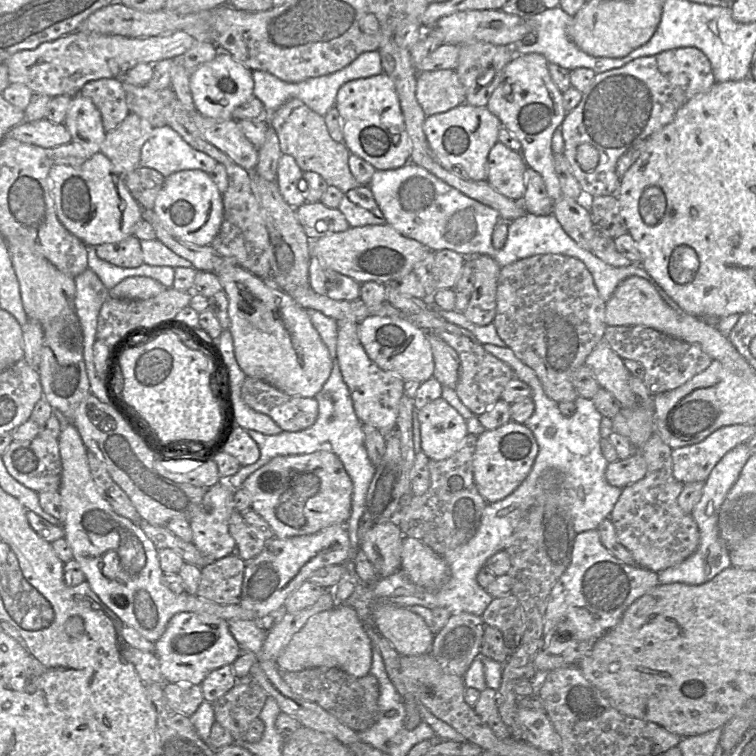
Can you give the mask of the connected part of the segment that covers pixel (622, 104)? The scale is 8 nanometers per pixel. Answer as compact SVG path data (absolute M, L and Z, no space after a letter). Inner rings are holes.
M691 46L639 57L619 68L595 74L589 86L583 91L580 103L567 113L561 125L564 138L563 153L581 186L584 197L617 195L620 177L616 173L616 165L619 157L632 145L646 140L649 135L670 123L688 100L708 91L715 83L710 60L700 49ZM583 143L591 144L599 151L599 164L591 171L584 171L577 160L577 148Z

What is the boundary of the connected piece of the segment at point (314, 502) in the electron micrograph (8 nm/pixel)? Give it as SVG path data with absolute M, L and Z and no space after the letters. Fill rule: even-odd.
M332 452L276 456L253 472L242 487L251 500L251 508L271 526L277 538L309 535L333 524L346 524L351 515L353 484L341 460Z

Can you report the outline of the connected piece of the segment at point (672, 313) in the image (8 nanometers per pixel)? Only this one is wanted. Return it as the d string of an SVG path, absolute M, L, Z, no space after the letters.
M631 276L623 280L606 302L606 322L608 326L642 325L656 329L666 335L697 344L713 360L720 361L731 371L743 371L752 366L731 343L728 336L695 315L679 313L669 306L660 295L656 286L648 278Z

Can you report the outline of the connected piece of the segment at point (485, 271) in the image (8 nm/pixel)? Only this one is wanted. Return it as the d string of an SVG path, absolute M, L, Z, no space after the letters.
M488 255L473 258L474 289L464 315L473 323L485 326L493 322L497 309L500 265Z

